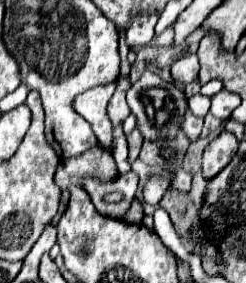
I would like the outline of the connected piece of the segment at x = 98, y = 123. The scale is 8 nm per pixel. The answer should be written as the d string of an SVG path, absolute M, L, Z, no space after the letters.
M117 78L109 82L107 86L97 86L97 88L83 92L75 100L75 110L91 124L99 144L109 146L109 148L113 140L113 126L107 116L107 102L113 96L115 88L117 88Z

